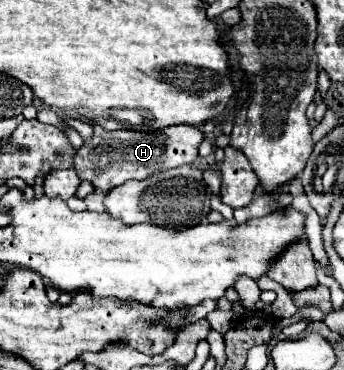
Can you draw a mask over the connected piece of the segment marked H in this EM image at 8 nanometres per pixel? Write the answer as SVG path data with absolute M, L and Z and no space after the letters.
M96 124L94 136L86 140L82 148L76 152L74 168L80 180L92 182L100 192L106 194L128 180L144 180L146 176L158 174L160 170L192 164L198 158L198 146L202 140L204 134L200 132L200 128L190 128L190 124L176 124L174 128L164 128L162 132L106 132Z

